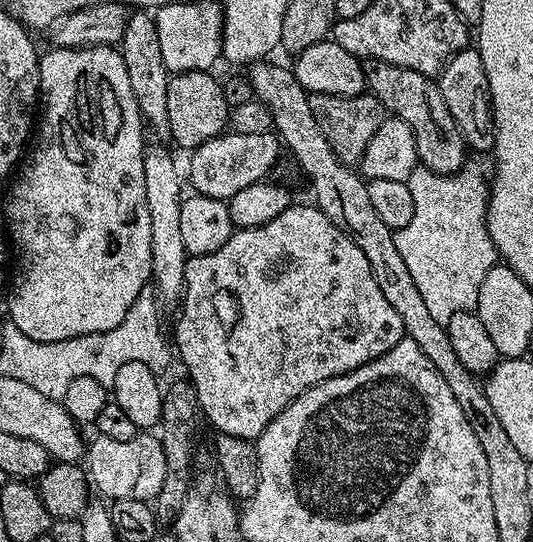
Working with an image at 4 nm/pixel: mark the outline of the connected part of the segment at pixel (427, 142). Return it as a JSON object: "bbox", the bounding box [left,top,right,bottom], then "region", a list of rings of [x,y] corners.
{"bbox":[362,59,469,176],"region":[[[364,59],[362,66],[366,91],[376,96],[394,119],[405,122],[413,130],[422,167],[442,176],[450,176],[464,167],[466,160],[463,159],[469,156],[467,143],[461,130],[457,130],[457,122],[453,122],[453,114],[449,114],[449,106],[445,106],[445,98],[441,98],[441,90],[432,77],[384,60]]]}

